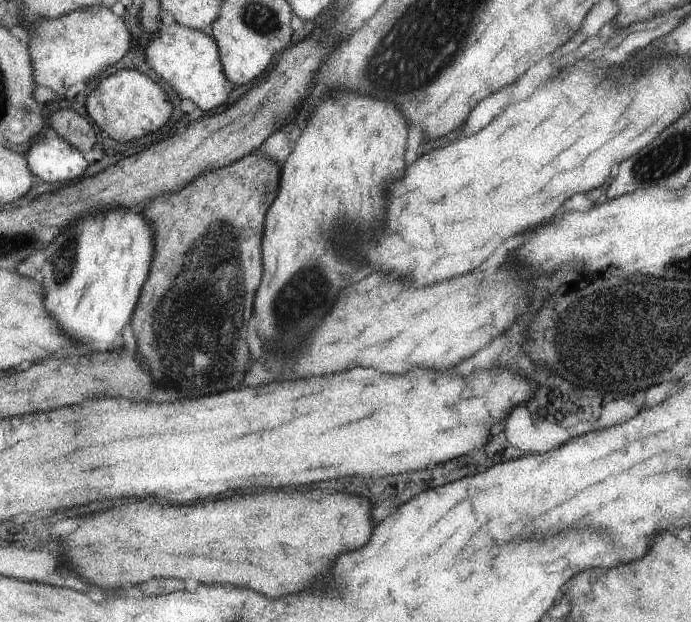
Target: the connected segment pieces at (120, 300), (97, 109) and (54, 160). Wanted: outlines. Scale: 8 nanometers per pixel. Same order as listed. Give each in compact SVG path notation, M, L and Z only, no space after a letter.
M117 210L113 214L79 220L69 226L49 248L45 248L47 262L43 264L45 308L57 326L69 336L73 346L89 346L91 352L117 352L123 350L123 330L133 322L133 310L143 298L151 266L155 262L155 232L147 218L137 210Z
M121 70L105 78L99 88L91 92L87 110L97 130L109 134L109 138L115 138L117 142L131 142L163 128L173 116L173 102L167 96L165 86L159 86L151 76L139 70Z
M41 140L29 148L29 166L37 180L41 182L73 182L85 174L89 162L85 152L63 140Z

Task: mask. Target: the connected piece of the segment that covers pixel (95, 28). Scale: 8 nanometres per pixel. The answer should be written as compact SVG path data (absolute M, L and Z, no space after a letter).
M105 6L75 10L63 18L37 20L29 26L27 42L35 62L37 86L51 88L61 96L77 82L89 82L119 62L133 44L131 28L125 18Z

